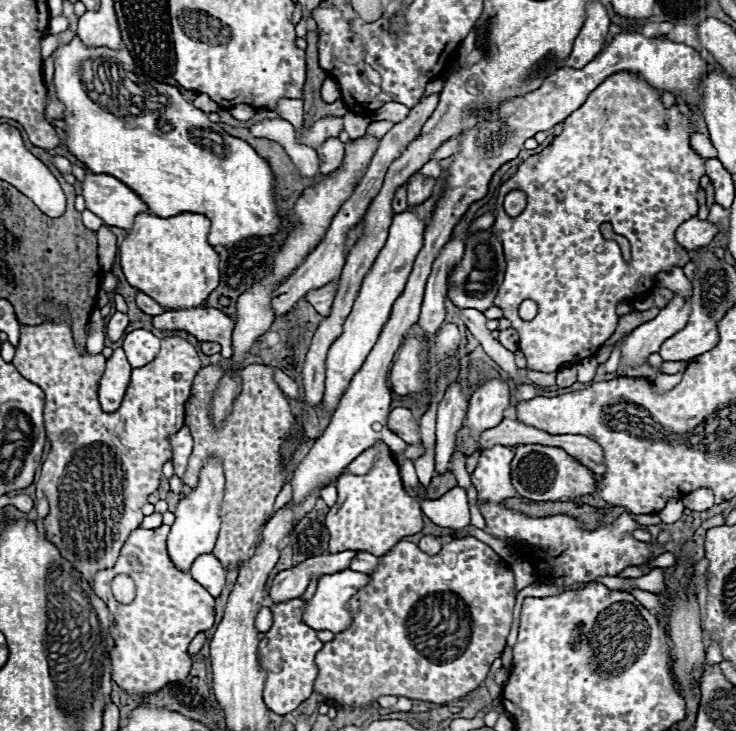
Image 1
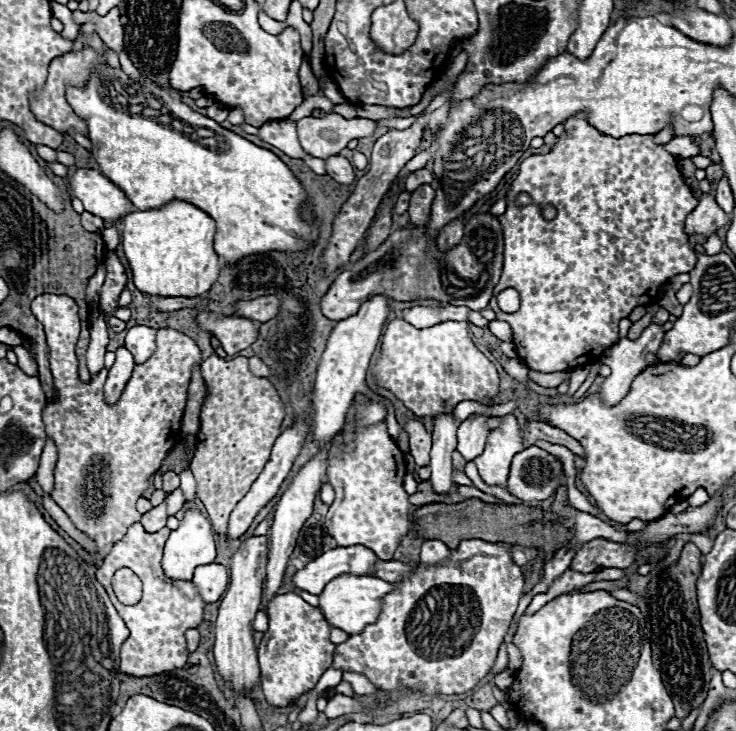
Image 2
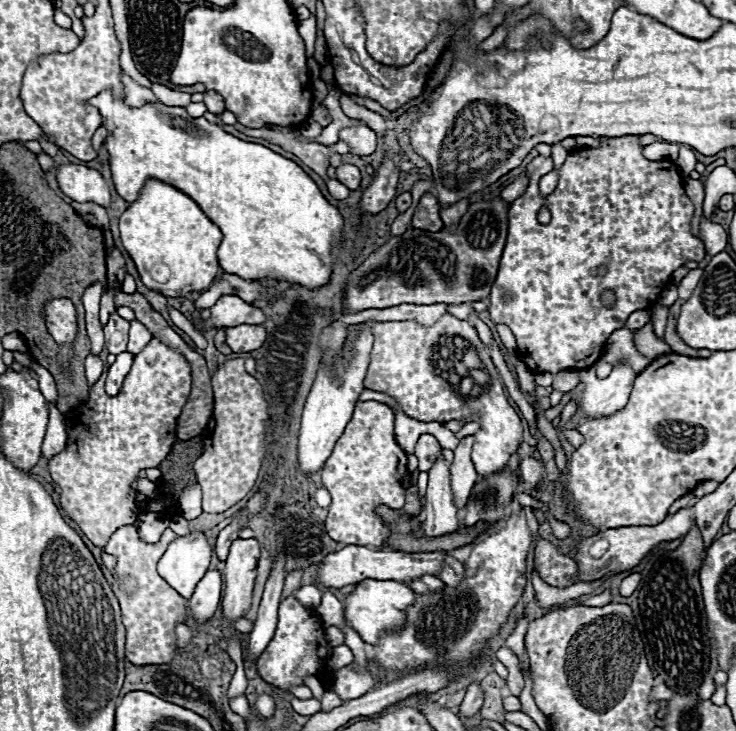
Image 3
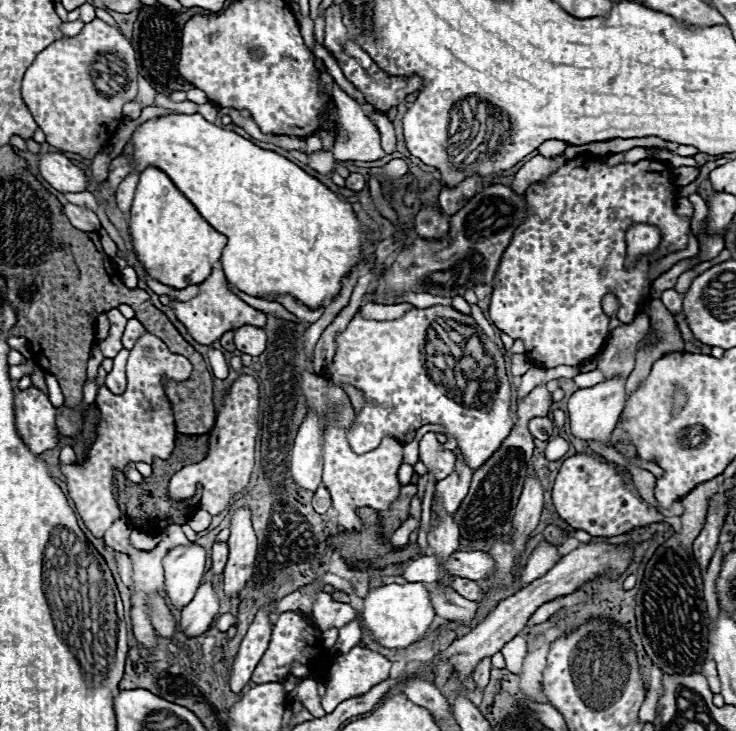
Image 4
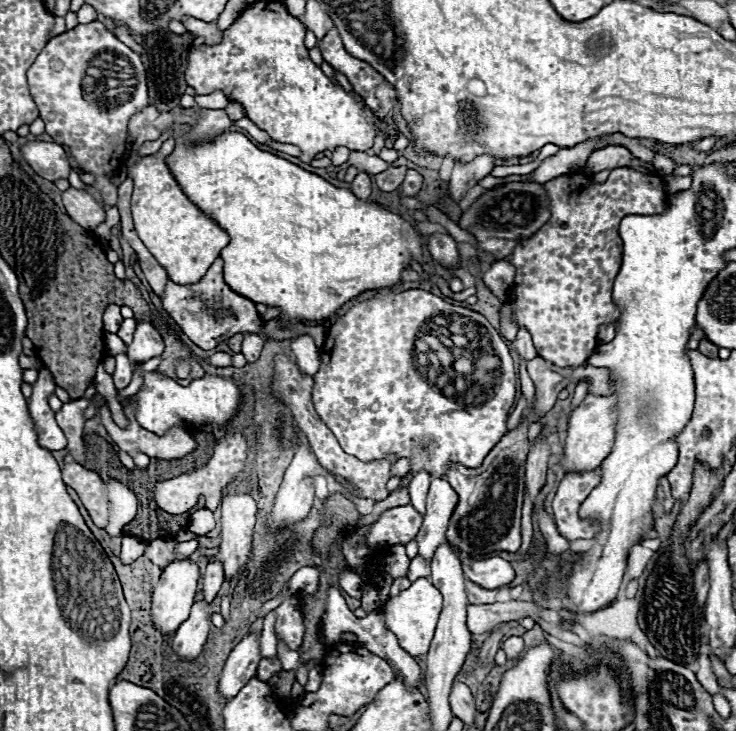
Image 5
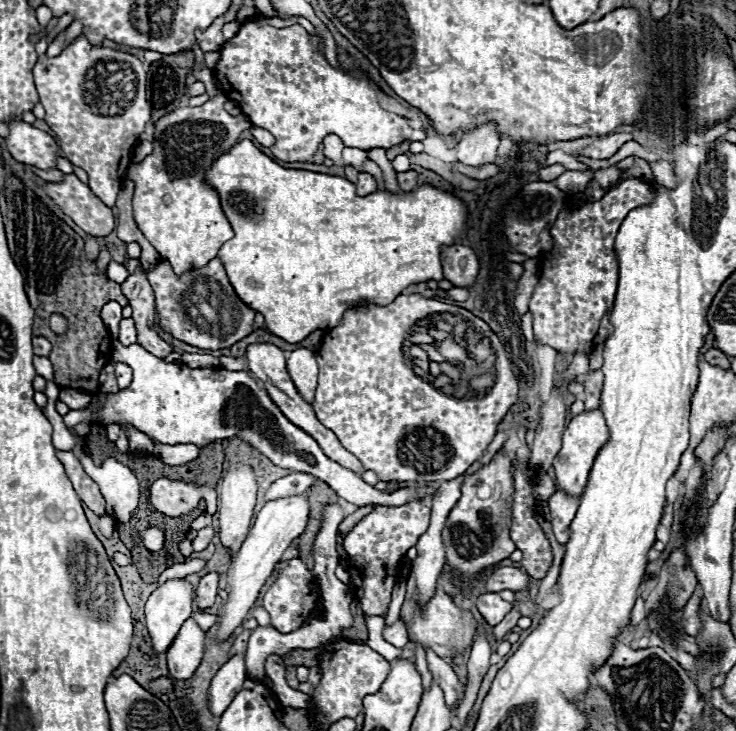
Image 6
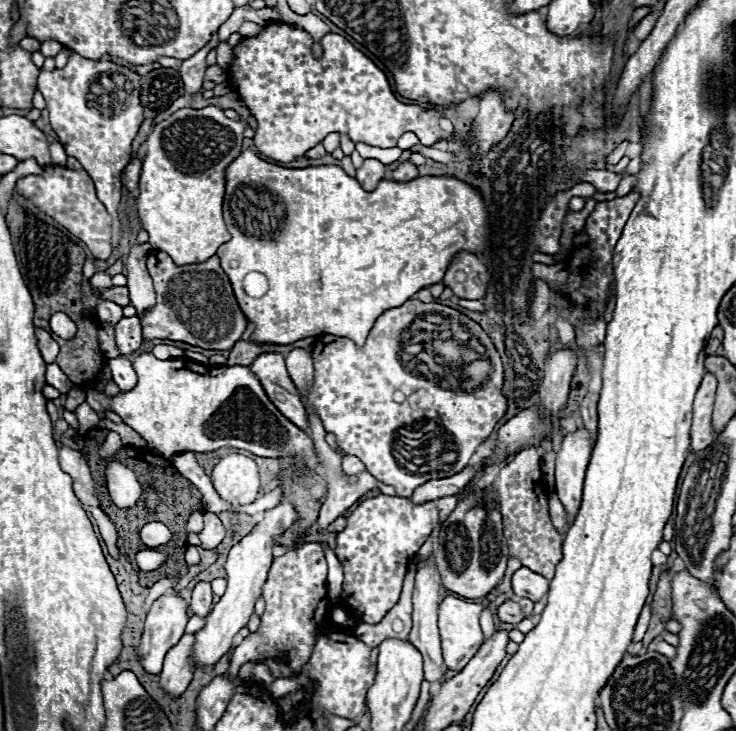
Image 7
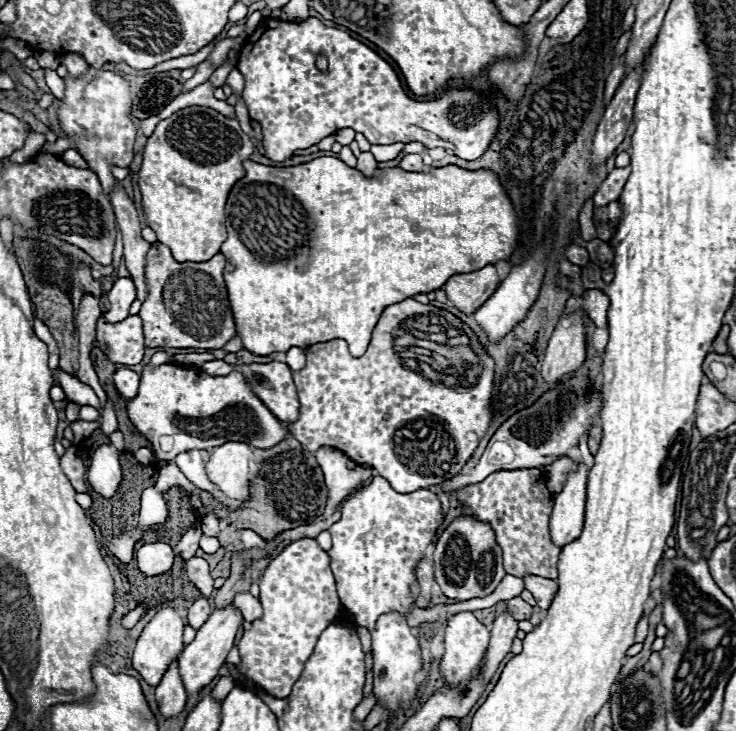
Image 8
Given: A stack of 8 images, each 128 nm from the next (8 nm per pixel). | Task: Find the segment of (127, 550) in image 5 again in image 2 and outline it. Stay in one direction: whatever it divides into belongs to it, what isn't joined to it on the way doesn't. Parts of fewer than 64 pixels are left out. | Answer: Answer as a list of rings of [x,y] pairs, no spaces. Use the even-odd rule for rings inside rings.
[[[160,504],[160,506],[152,508],[150,512],[142,514],[140,524],[144,526],[146,532],[158,532],[160,528],[166,526],[166,518],[168,518],[168,514],[166,514],[166,504]]]

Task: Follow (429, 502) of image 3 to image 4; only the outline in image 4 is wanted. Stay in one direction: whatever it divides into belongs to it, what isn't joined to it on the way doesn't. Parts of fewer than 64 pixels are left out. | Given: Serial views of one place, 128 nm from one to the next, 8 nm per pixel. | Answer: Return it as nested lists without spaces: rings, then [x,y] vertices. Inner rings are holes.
[[[442,514],[440,524],[428,534],[428,544],[432,548],[432,554],[438,560],[448,560],[448,556],[452,556],[452,552],[458,550],[458,538],[460,538],[460,532],[452,516]]]

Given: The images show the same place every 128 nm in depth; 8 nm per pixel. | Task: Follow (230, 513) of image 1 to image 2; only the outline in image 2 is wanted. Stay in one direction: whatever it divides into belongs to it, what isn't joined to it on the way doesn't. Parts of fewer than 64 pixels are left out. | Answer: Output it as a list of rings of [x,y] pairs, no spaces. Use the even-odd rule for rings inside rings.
[[[210,354],[200,366],[208,396],[200,414],[200,432],[190,470],[198,484],[200,502],[206,506],[220,538],[226,538],[230,512],[250,490],[270,458],[274,440],[280,434],[284,406],[266,378],[252,376],[248,358],[244,356],[224,360],[218,354]]]

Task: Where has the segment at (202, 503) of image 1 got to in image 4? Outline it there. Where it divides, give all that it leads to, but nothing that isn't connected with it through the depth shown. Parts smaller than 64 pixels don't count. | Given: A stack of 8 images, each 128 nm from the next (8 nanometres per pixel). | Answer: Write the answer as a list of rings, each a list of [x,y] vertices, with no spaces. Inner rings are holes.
[[[180,546],[170,550],[164,558],[164,584],[166,600],[182,610],[188,600],[192,600],[196,588],[200,586],[206,566],[206,550],[202,546]]]

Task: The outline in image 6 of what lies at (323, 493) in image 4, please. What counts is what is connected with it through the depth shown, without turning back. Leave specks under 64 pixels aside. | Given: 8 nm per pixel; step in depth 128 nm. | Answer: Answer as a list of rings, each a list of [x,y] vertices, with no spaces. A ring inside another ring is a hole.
[[[292,472],[284,478],[278,478],[266,492],[264,500],[266,502],[272,502],[272,500],[278,500],[280,496],[290,496],[290,494],[302,494],[306,492],[312,484],[316,482],[314,476],[308,476],[304,472]]]

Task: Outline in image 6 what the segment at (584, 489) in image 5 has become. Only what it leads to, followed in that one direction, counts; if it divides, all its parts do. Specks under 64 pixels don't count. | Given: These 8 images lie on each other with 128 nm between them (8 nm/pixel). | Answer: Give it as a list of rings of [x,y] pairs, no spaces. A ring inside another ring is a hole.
[[[556,490],[556,494],[552,494],[548,500],[548,508],[552,514],[552,532],[560,544],[568,542],[568,532],[570,532],[568,528],[576,516],[578,504],[580,498],[570,498],[562,490]]]

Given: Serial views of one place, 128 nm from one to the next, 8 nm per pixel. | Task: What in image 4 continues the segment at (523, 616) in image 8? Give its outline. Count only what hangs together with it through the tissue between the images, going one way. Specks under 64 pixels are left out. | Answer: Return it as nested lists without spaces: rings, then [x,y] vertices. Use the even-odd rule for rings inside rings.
[[[454,578],[454,582],[452,582],[452,588],[460,594],[460,596],[464,596],[464,598],[468,598],[468,600],[474,600],[474,602],[480,602],[482,598],[484,598],[484,592],[482,592],[482,588],[478,586],[478,582],[474,582],[474,580],[468,580],[468,578]]]

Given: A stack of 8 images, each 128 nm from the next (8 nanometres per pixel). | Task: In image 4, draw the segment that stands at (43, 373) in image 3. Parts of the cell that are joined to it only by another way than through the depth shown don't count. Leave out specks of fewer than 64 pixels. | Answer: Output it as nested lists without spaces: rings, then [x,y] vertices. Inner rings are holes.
[[[46,374],[46,384],[48,384],[48,396],[50,396],[50,402],[58,408],[64,404],[64,396],[62,396],[62,390],[56,382],[56,378],[52,374]]]

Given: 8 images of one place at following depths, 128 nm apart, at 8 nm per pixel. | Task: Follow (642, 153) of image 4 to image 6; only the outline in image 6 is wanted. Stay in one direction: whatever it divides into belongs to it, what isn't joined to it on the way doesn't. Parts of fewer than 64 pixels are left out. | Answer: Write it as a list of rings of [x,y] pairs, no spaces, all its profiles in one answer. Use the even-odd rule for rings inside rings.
[[[612,166],[612,168],[608,168],[608,170],[596,170],[594,180],[596,180],[598,186],[610,188],[610,186],[614,186],[614,184],[618,182],[618,176],[620,176],[620,170],[618,170],[616,166]]]

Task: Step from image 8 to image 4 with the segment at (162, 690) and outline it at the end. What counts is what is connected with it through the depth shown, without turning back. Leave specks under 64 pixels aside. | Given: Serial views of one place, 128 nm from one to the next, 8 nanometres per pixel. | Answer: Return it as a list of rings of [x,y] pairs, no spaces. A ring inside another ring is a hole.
[[[204,582],[194,600],[180,612],[180,632],[184,636],[200,636],[206,632],[218,614],[218,596],[212,588],[212,582]]]

